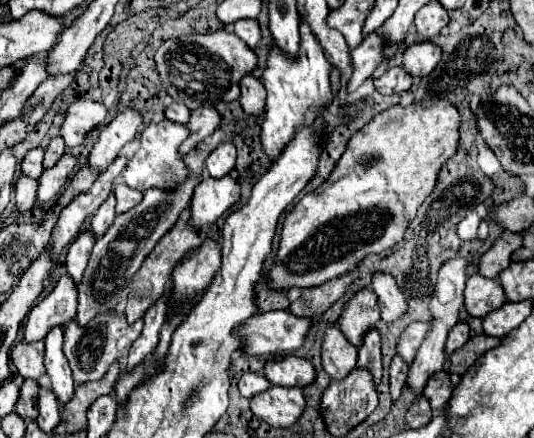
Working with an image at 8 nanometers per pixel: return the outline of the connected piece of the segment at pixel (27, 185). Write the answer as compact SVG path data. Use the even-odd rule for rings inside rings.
M20 176L16 180L16 206L20 212L28 212L38 202L38 182L30 176Z

